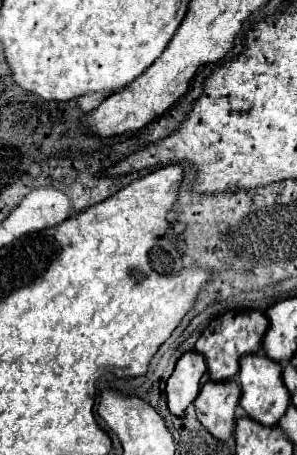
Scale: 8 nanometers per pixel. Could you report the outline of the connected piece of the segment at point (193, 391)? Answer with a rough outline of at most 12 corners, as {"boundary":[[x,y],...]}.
{"boundary":[[186,352],[166,382],[168,410],[184,418],[206,362]]}

